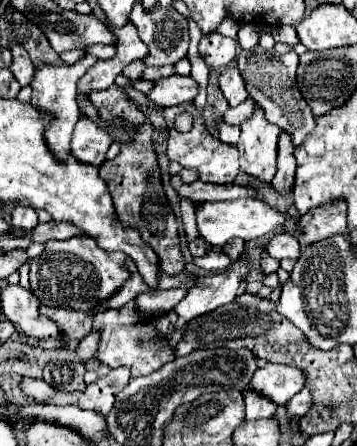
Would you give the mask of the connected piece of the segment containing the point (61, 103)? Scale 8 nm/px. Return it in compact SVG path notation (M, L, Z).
M87 54L83 56L79 62L75 64L65 64L65 66L39 66L33 74L33 80L31 80L31 88L33 88L33 96L31 96L31 104L37 106L39 110L43 112L53 112L57 116L57 120L47 126L47 132L45 132L45 140L49 144L49 148L53 150L53 154L57 158L67 158L69 154L69 142L71 142L71 132L73 132L73 126L75 122L81 118L81 112L79 112L79 106L75 102L75 96L77 96L77 80L97 62L95 56Z

